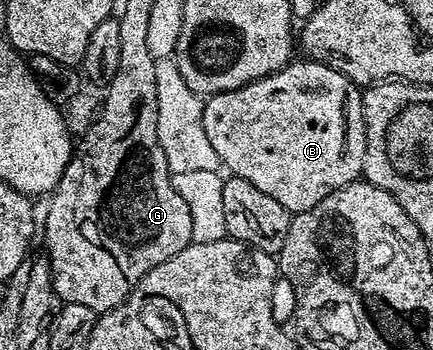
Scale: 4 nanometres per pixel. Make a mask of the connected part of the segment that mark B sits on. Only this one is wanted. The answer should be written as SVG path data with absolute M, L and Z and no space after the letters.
M308 58L299 60L289 63L286 68L272 72L271 75L259 78L247 86L239 86L235 90L227 90L208 97L204 101L202 110L203 130L206 131L211 146L215 148L220 163L225 168L229 167L228 171L232 175L247 178L247 182L251 182L251 186L259 186L259 190L263 190L263 194L271 194L271 198L275 198L275 202L279 202L279 206L283 206L291 214L311 210L319 202L323 202L323 198L327 198L327 194L347 186L352 180L362 179L363 154L365 153L365 123L363 122L363 106L361 105L362 89L352 80L348 80L339 70L332 68L330 64L319 64L316 60Z

